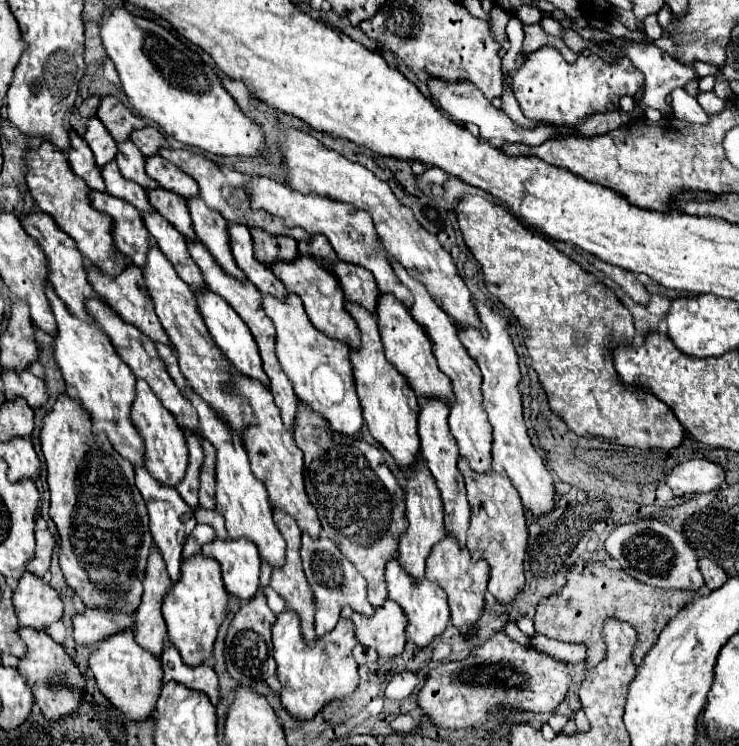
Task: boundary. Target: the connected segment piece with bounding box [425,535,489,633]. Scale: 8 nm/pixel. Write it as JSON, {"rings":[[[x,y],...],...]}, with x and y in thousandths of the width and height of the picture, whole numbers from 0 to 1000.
{"rings":[[[602,717],[594,731],[583,736],[583,744],[578,747],[578,776],[591,779],[605,800],[608,800],[608,814],[610,814],[610,832],[629,849],[651,824],[654,816],[654,800],[662,779],[662,760],[651,752],[640,752],[632,733],[624,733],[621,725],[613,717]]]}

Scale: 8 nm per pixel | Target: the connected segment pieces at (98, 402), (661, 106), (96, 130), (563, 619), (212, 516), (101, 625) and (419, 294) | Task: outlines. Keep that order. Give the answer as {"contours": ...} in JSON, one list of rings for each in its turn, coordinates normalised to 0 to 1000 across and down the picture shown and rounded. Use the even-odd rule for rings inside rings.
{"contours":[[[[61,382],[61,395],[69,406],[72,422],[77,428],[77,446],[72,449],[69,465],[72,465],[72,481],[77,484],[85,508],[91,516],[99,516],[104,524],[104,532],[110,535],[112,546],[123,554],[126,562],[126,578],[142,578],[153,599],[175,615],[180,623],[194,621],[194,594],[188,588],[188,580],[183,578],[175,546],[180,540],[183,529],[183,511],[185,505],[177,500],[177,495],[156,476],[156,468],[150,465],[150,454],[134,444],[134,436],[129,430],[104,428],[88,406],[77,398],[72,385]]],[[[855,58],[844,60],[844,75],[848,79],[854,79],[854,84],[873,101],[873,119],[870,119],[870,127],[867,133],[862,135],[862,143],[867,146],[865,151],[873,151],[878,143],[884,146],[892,146],[897,154],[908,154],[908,143],[903,141],[903,127],[913,119],[913,117],[927,117],[930,109],[935,106],[943,106],[940,95],[930,87],[922,87],[916,84],[911,76],[905,76],[900,68],[894,68],[892,63],[886,63],[885,59],[865,59]]],[[[129,154],[118,165],[118,176],[115,176],[112,186],[123,197],[123,202],[129,208],[129,218],[134,224],[139,224],[139,221],[145,221],[147,216],[156,213],[158,192],[156,192],[156,186],[150,186],[150,181],[145,181],[145,173],[139,170],[139,165],[134,165],[134,160]]],[[[781,752],[765,768],[765,784],[743,798],[735,808],[727,811],[721,835],[724,846],[735,849],[746,857],[767,859],[767,862],[789,862],[794,865],[792,891],[794,899],[802,897],[819,881],[819,865],[813,857],[813,835],[821,827],[835,827],[840,832],[854,835],[865,849],[865,862],[859,865],[859,883],[865,886],[876,870],[886,862],[894,843],[913,822],[927,814],[935,803],[940,803],[943,792],[913,792],[913,790],[886,790],[881,784],[865,782],[859,773],[848,771],[843,763],[827,763],[821,755],[813,752]]],[[[267,680],[261,688],[264,688],[267,701],[280,701],[280,704],[286,704],[296,717],[307,720],[307,712],[304,712],[304,704],[302,704],[302,693],[299,693],[291,682],[275,682],[275,680]]],[[[115,814],[110,822],[101,822],[96,832],[101,859],[112,865],[129,865],[150,849],[180,840],[180,830],[175,824],[150,822],[137,814]]],[[[524,342],[524,345],[526,345],[529,358],[535,361],[537,371],[559,393],[562,401],[559,401],[559,409],[556,409],[556,422],[578,444],[578,449],[586,460],[586,476],[591,479],[591,487],[594,487],[597,497],[605,500],[605,505],[613,513],[616,538],[610,540],[608,572],[610,572],[613,586],[621,594],[621,607],[635,615],[637,629],[643,629],[648,634],[662,631],[664,629],[664,570],[659,567],[659,556],[654,554],[654,543],[651,543],[654,532],[651,532],[651,497],[648,497],[648,489],[643,489],[643,484],[637,484],[637,476],[629,473],[627,460],[621,460],[621,454],[618,454],[616,433],[610,433],[610,425],[583,401],[583,395],[578,395],[578,387],[572,385],[572,379],[567,379],[551,363],[545,363],[545,358],[540,358],[535,353],[535,347],[529,347],[529,342]]]]}

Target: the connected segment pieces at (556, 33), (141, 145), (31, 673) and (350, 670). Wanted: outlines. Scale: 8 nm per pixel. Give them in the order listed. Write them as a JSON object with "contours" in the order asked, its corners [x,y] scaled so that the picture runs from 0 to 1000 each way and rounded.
{"contours":[[[[735,23],[732,28],[729,28],[729,34],[735,36],[735,42],[740,42],[743,47],[748,47],[748,50],[762,50],[762,42],[765,42],[765,36],[754,28],[754,25],[748,25],[748,23]]],[[[194,170],[194,173],[183,173],[177,178],[177,189],[185,194],[185,200],[202,210],[202,208],[210,208],[215,202],[215,197],[226,197],[226,189],[223,184],[218,181],[218,176],[212,170]]],[[[28,840],[23,849],[34,859],[34,865],[37,865],[37,875],[34,875],[31,883],[26,883],[23,899],[28,905],[34,905],[37,918],[42,921],[42,926],[47,932],[47,940],[55,948],[58,958],[64,964],[80,964],[80,961],[101,953],[107,948],[107,940],[110,940],[115,913],[112,913],[107,897],[101,894],[99,883],[61,846]]],[[[386,816],[375,824],[369,838],[369,881],[375,889],[375,908],[383,918],[380,942],[399,964],[424,964],[429,953],[448,937],[467,937],[483,921],[483,889],[478,883],[480,849],[475,830],[459,830],[451,849],[418,865],[410,857],[407,835],[399,819]]]]}

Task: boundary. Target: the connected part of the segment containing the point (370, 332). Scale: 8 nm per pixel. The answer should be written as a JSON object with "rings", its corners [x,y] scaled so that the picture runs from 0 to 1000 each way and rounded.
{"rings":[[[467,406],[470,420],[480,428],[488,444],[488,460],[483,468],[472,471],[472,481],[478,489],[483,529],[491,546],[494,567],[502,583],[535,613],[540,626],[553,626],[567,607],[567,583],[564,583],[564,529],[553,519],[551,508],[521,481],[516,449],[510,438],[510,428],[486,406]]]}

